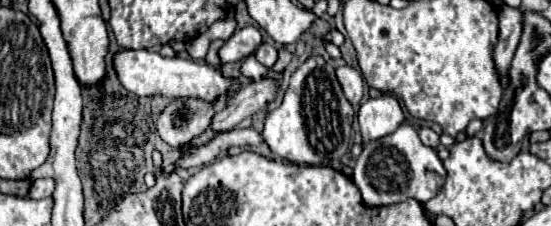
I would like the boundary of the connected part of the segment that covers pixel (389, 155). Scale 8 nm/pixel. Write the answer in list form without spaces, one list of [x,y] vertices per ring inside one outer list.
[[[403,122],[393,134],[363,144],[363,152],[353,168],[353,182],[361,190],[363,202],[369,206],[397,204],[407,198],[415,198],[425,204],[425,200],[433,198],[441,190],[445,174],[447,172],[441,158],[437,156],[437,150],[425,146],[419,140],[417,130]]]

